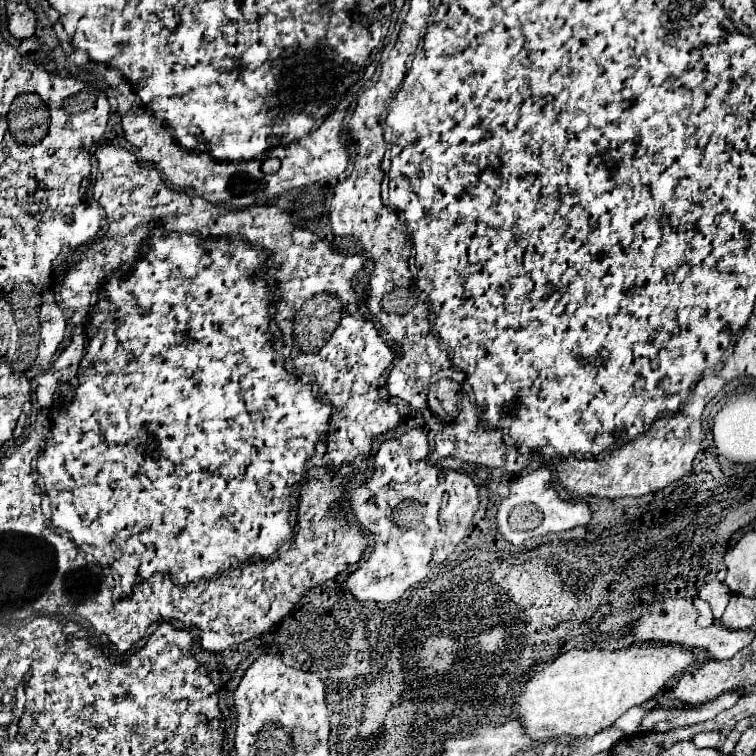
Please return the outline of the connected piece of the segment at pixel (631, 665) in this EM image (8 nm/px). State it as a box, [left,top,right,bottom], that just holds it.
[516,642,698,738]

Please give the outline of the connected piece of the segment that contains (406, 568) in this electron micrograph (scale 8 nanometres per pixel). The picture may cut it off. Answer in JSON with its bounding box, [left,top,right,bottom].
[342,428,478,602]

